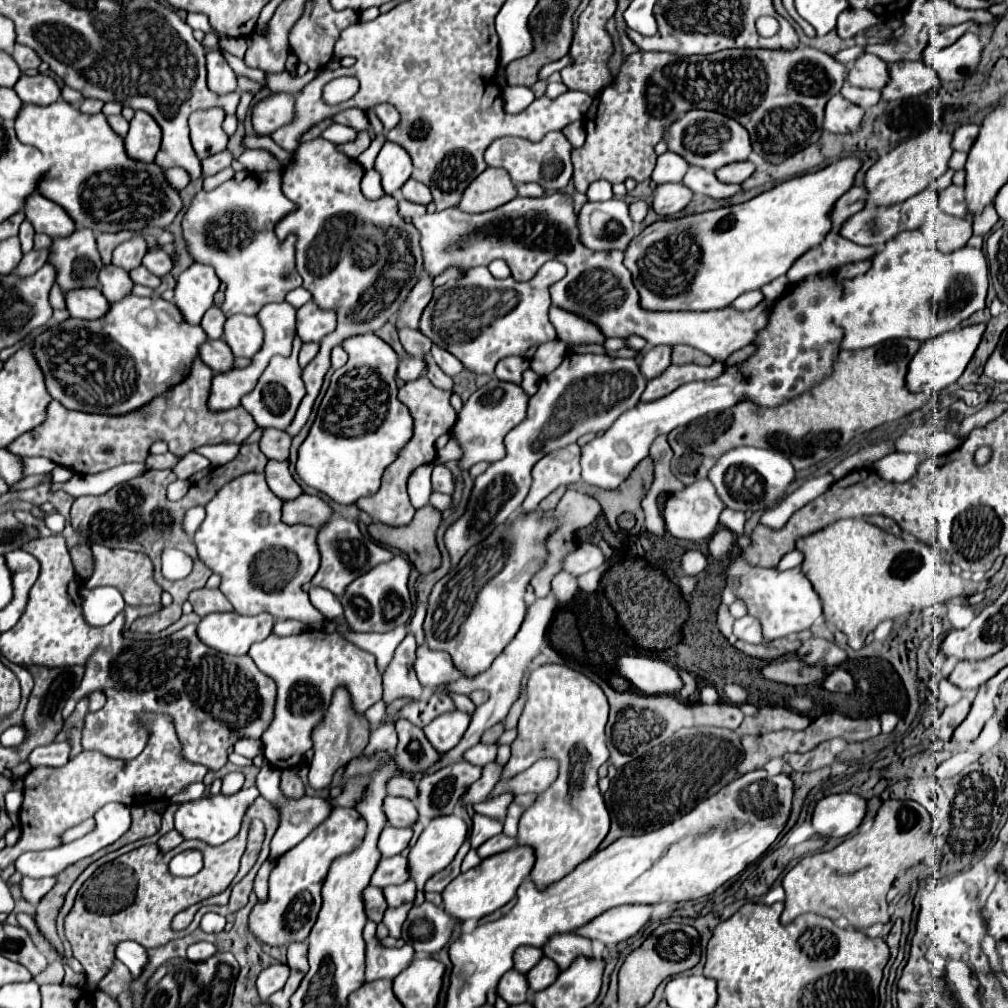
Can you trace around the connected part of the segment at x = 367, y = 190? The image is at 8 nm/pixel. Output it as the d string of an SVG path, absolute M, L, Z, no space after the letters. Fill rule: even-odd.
M366 171L364 179L362 179L362 193L368 199L380 199L384 195L382 185L380 185L380 173L378 171Z

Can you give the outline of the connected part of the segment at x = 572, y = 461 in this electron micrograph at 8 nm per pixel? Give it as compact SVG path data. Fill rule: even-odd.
M574 443L564 449L552 451L544 459L540 459L536 467L532 469L534 483L532 483L528 497L522 503L522 511L534 511L538 503L548 493L552 493L556 487L578 481L580 479L580 457L582 457L582 451Z

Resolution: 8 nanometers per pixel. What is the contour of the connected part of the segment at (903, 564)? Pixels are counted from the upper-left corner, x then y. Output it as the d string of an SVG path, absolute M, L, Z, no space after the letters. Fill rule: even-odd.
M842 519L814 535L802 537L796 543L796 549L804 555L802 573L810 579L814 591L820 595L826 621L830 621L838 631L846 633L848 645L856 651L862 649L866 635L872 633L878 623L886 619L896 619L922 607L946 603L948 599L964 595L966 591L964 579L950 571L950 565L942 561L942 557L932 545L922 541L906 543L904 539L866 523L866 519Z

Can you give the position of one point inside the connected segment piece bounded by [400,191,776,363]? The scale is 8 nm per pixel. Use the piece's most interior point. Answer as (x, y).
(526, 232)

